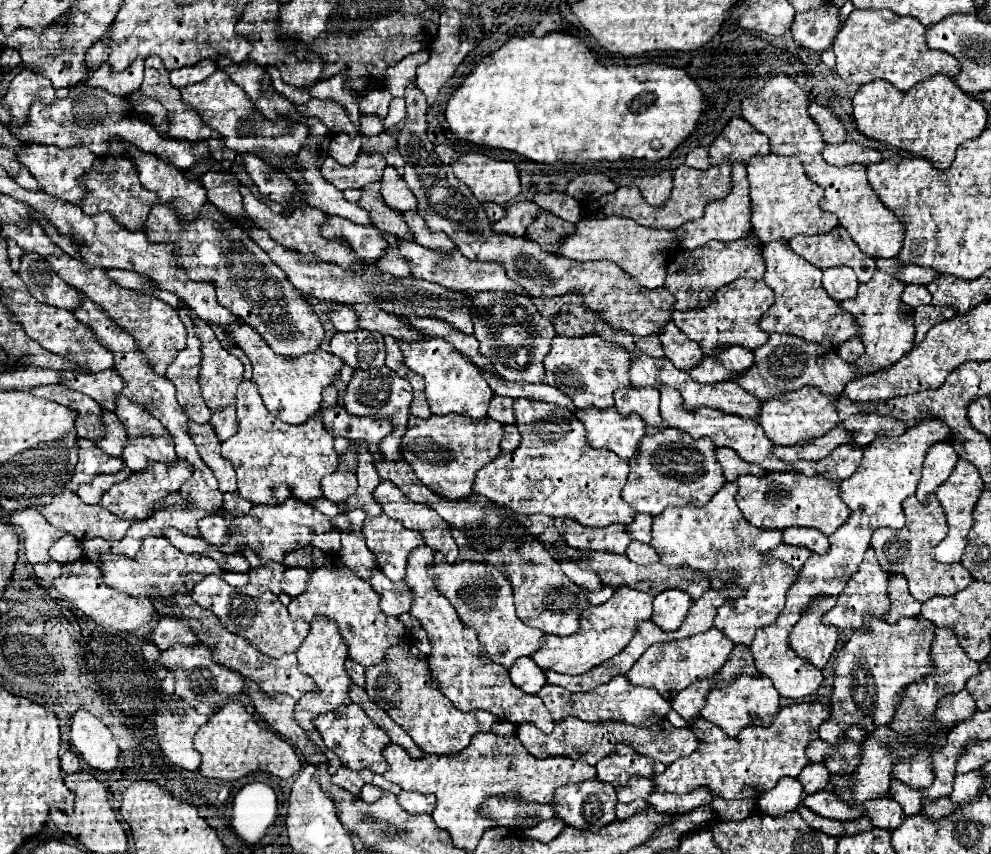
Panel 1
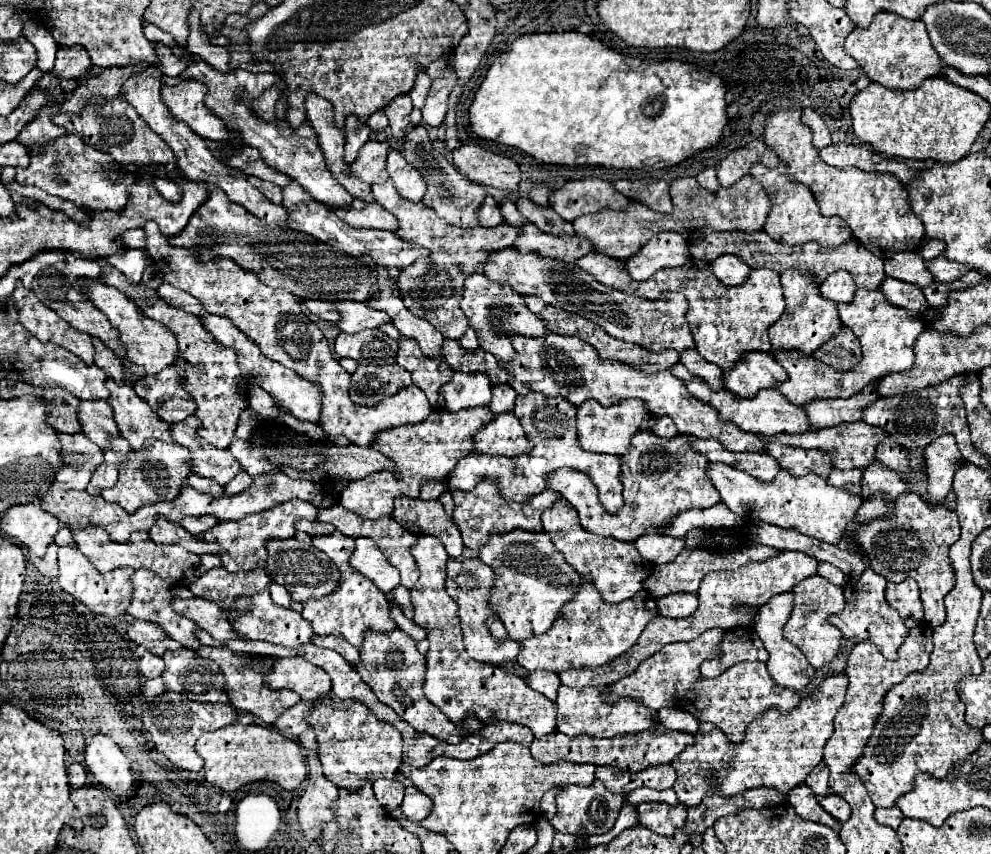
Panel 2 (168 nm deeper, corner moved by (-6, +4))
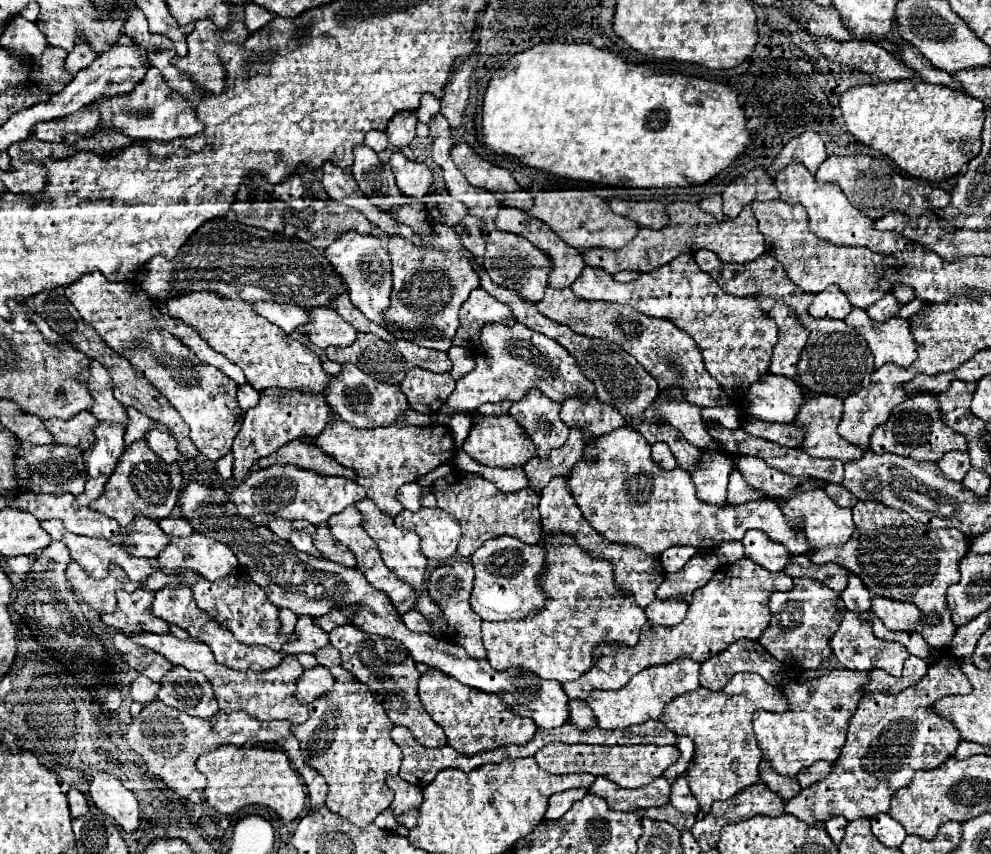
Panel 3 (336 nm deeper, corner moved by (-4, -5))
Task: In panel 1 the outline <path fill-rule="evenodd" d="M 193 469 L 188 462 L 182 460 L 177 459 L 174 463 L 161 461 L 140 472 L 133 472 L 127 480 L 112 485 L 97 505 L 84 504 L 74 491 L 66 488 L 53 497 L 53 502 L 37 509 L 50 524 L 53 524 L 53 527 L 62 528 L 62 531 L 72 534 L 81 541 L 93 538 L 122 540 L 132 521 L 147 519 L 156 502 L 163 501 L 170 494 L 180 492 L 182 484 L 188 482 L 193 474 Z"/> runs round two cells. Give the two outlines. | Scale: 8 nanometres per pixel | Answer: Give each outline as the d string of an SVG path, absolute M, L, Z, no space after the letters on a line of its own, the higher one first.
M178 459L174 463L168 463L168 461L155 463L140 472L131 473L127 480L112 485L103 494L103 498L98 504L123 520L142 521L148 518L148 514L150 514L156 502L163 501L170 494L180 492L182 484L188 482L193 474L193 469L188 462Z
M70 488L63 489L60 494L53 497L53 502L46 506L39 506L37 509L41 515L48 520L53 527L62 528L62 531L72 534L79 540L91 540L100 538L104 540L122 540L126 536L132 521L123 520L119 516L109 512L101 505L87 505L79 499Z

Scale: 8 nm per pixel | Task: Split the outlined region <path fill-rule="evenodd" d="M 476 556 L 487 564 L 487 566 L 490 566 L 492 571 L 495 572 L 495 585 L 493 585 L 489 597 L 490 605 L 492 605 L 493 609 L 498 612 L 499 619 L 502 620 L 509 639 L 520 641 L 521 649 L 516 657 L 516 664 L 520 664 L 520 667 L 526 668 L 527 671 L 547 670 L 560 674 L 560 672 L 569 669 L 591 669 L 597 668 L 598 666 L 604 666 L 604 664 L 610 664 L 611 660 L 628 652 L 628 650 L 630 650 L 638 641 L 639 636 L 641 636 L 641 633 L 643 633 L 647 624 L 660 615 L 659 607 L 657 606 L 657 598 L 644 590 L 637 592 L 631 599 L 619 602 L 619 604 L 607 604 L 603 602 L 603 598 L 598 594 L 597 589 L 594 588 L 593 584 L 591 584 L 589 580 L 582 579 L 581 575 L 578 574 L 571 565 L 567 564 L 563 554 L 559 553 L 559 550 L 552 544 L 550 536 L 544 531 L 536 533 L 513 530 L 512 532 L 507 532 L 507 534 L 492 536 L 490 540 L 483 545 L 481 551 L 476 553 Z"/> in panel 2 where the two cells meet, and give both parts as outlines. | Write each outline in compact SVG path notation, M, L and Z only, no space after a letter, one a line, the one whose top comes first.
M513 530L492 536L476 556L495 572L490 605L498 612L509 639L522 641L549 631L563 605L579 593L581 575L567 564L544 531Z
M582 579L579 593L563 605L549 631L520 641L516 664L527 671L547 670L560 674L569 669L591 669L625 654L638 641L647 624L659 616L657 598L639 591L619 604L607 604L589 580Z

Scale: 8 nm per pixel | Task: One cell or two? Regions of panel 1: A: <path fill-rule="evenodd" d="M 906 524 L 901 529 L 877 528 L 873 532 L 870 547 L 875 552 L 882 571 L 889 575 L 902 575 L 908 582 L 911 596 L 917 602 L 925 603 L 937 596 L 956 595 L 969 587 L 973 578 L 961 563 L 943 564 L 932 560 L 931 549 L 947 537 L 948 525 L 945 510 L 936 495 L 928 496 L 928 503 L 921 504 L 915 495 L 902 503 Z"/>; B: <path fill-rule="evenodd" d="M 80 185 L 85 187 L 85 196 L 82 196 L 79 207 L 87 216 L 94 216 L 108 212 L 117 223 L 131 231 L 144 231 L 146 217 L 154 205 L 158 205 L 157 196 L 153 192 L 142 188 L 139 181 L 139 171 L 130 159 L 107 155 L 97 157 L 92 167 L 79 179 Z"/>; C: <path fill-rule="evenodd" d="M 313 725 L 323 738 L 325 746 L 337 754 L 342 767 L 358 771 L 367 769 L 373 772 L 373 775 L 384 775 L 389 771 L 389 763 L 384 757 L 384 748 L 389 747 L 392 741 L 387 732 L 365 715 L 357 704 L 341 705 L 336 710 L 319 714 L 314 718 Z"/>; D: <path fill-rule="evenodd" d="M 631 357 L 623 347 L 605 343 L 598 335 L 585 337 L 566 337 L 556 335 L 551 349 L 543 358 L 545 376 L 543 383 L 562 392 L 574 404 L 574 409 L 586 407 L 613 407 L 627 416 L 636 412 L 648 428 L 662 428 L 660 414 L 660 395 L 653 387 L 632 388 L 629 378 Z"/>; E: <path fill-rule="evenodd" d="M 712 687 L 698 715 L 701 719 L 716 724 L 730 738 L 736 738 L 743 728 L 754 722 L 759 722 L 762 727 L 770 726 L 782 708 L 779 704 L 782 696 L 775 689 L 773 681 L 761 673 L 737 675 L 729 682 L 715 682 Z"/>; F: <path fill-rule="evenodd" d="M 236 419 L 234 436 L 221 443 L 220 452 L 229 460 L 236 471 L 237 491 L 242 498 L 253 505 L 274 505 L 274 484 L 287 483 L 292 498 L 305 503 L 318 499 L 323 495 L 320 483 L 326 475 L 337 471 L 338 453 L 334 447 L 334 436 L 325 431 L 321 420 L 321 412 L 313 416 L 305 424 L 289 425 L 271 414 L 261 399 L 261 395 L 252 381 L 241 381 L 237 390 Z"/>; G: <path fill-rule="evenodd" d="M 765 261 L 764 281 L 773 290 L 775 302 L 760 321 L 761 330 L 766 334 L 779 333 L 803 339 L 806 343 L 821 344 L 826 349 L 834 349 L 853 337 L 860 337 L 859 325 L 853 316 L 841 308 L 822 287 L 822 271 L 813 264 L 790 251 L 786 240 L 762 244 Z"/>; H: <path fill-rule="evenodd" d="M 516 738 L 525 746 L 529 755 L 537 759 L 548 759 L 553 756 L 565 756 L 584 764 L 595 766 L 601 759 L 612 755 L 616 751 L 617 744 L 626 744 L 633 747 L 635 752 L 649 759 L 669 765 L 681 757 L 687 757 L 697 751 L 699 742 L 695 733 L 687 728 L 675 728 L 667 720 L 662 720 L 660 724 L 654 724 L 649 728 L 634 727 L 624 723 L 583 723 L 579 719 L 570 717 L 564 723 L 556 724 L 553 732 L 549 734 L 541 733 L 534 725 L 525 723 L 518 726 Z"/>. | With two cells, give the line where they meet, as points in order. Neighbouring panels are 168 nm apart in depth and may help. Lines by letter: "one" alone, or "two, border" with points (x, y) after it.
A: one
B: one
C: one
D: two, border (631, 387), (619, 388), (613, 394), (613, 406)
E: one
F: one
G: one
H: one

